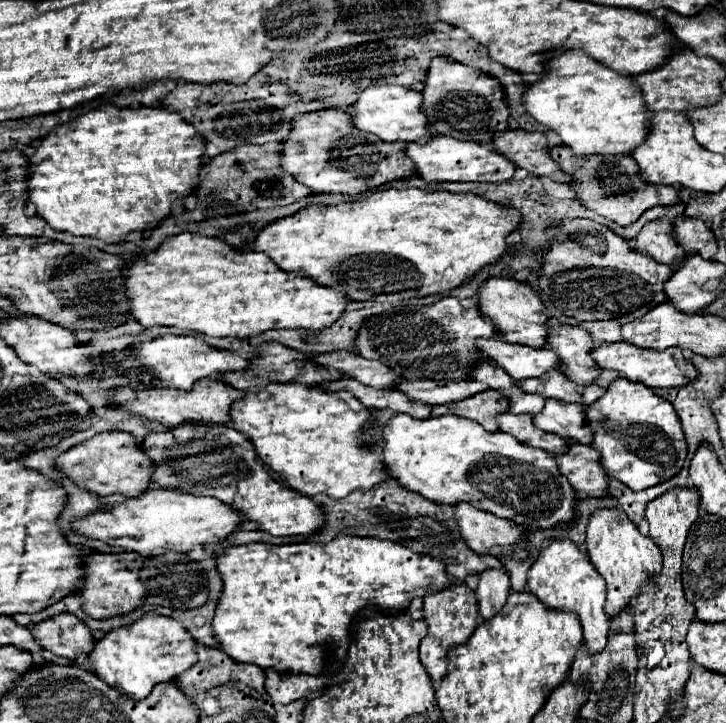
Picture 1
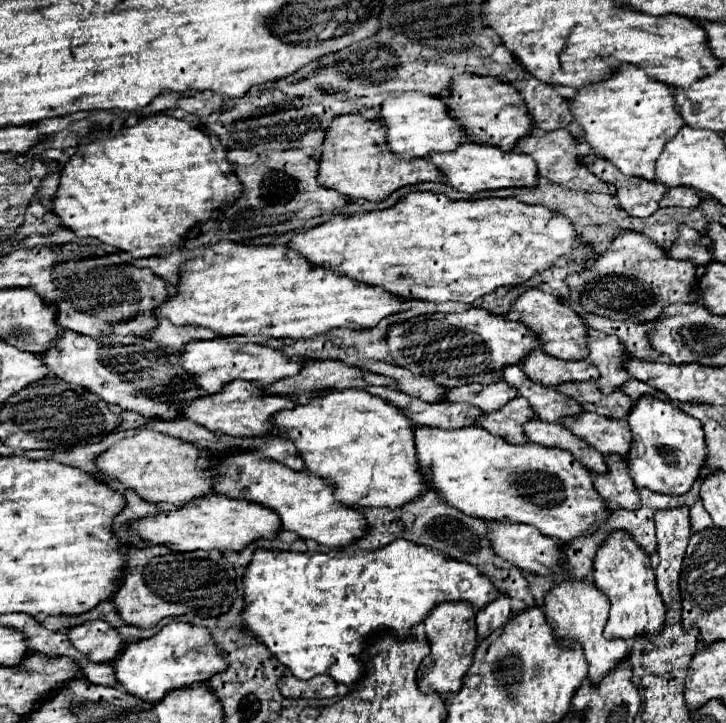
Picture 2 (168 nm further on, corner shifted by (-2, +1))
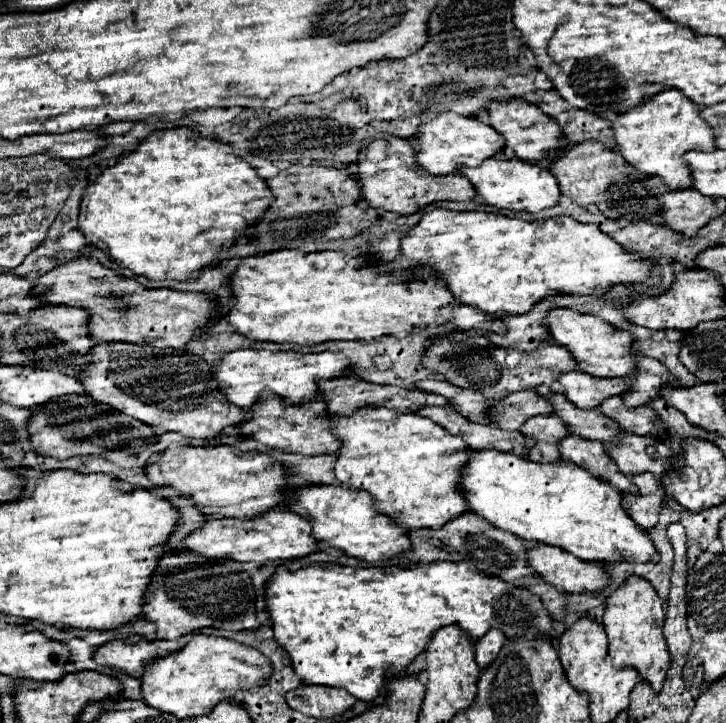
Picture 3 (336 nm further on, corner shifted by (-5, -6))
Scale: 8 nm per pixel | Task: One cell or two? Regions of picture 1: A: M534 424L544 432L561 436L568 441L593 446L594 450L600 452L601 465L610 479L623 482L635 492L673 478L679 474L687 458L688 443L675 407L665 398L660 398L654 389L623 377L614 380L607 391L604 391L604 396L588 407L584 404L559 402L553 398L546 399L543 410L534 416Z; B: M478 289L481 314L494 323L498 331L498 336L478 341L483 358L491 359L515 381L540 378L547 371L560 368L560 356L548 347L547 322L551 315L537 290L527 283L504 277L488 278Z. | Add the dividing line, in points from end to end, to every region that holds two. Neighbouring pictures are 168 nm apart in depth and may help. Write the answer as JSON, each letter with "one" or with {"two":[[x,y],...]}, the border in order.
{"A":{"two":[[587,407],[584,412],[584,418],[591,431],[591,444]]},"B":{"two":[[498,336],[509,342],[547,347]]}}

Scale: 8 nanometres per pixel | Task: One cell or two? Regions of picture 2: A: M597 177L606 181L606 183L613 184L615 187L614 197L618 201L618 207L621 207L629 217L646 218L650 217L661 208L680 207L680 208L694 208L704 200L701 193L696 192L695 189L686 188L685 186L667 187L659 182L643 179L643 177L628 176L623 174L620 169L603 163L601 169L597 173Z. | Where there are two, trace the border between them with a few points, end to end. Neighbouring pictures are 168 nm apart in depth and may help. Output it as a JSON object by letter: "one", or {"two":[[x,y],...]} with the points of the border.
{"A":"one"}

